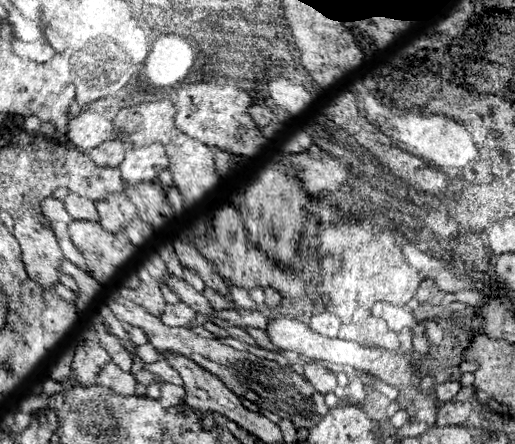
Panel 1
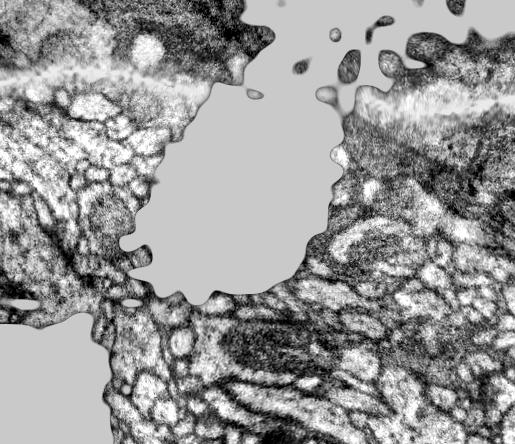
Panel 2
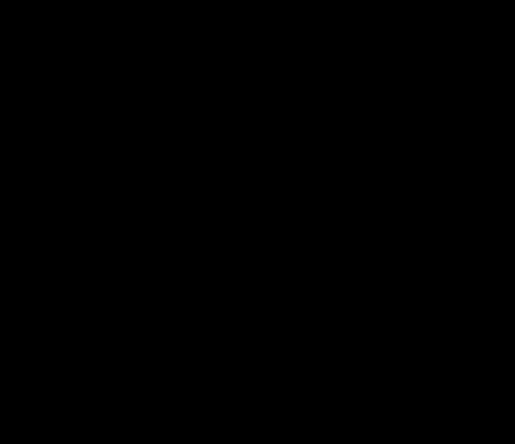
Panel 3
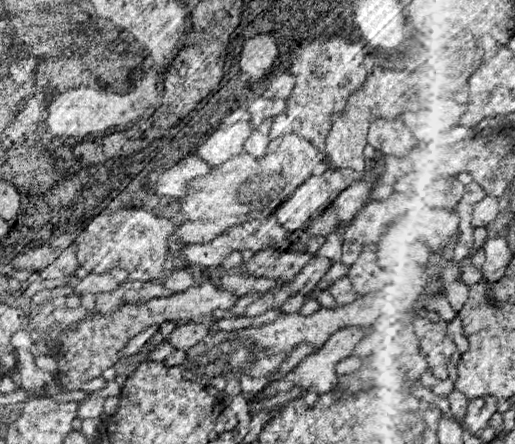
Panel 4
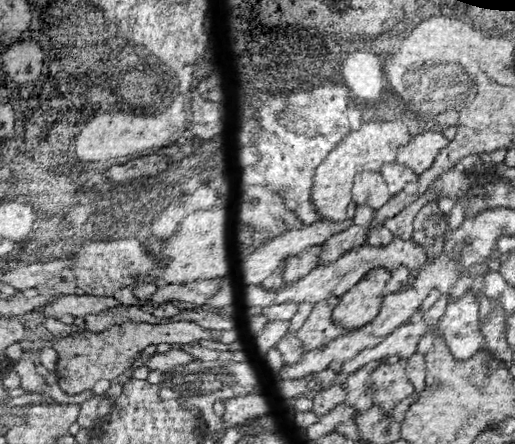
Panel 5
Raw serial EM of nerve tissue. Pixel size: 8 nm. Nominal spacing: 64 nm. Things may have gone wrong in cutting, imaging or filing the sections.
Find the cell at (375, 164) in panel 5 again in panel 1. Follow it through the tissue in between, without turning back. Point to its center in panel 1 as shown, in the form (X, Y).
(150, 122)

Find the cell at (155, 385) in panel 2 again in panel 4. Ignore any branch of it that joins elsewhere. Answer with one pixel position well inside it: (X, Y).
(415, 362)

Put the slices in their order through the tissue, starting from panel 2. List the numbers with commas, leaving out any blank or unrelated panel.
2, 1, 4, 5

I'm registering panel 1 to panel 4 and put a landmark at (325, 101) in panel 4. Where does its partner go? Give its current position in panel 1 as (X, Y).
(216, 125)

